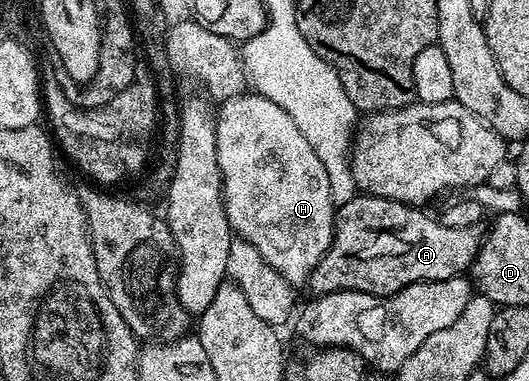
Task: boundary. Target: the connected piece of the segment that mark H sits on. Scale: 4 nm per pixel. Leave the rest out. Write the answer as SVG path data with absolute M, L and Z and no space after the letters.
M243 94L221 101L216 108L216 158L222 175L222 201L231 233L260 254L262 261L276 269L288 283L305 285L312 270L324 258L334 237L336 205L328 190L324 162L300 134L300 126L276 102L257 94Z

